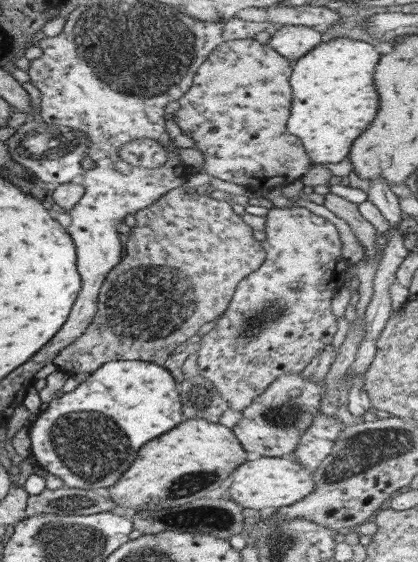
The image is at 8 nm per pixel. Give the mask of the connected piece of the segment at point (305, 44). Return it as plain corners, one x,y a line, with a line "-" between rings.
285,25
269,37
269,46
282,58
294,63
320,43
320,28

